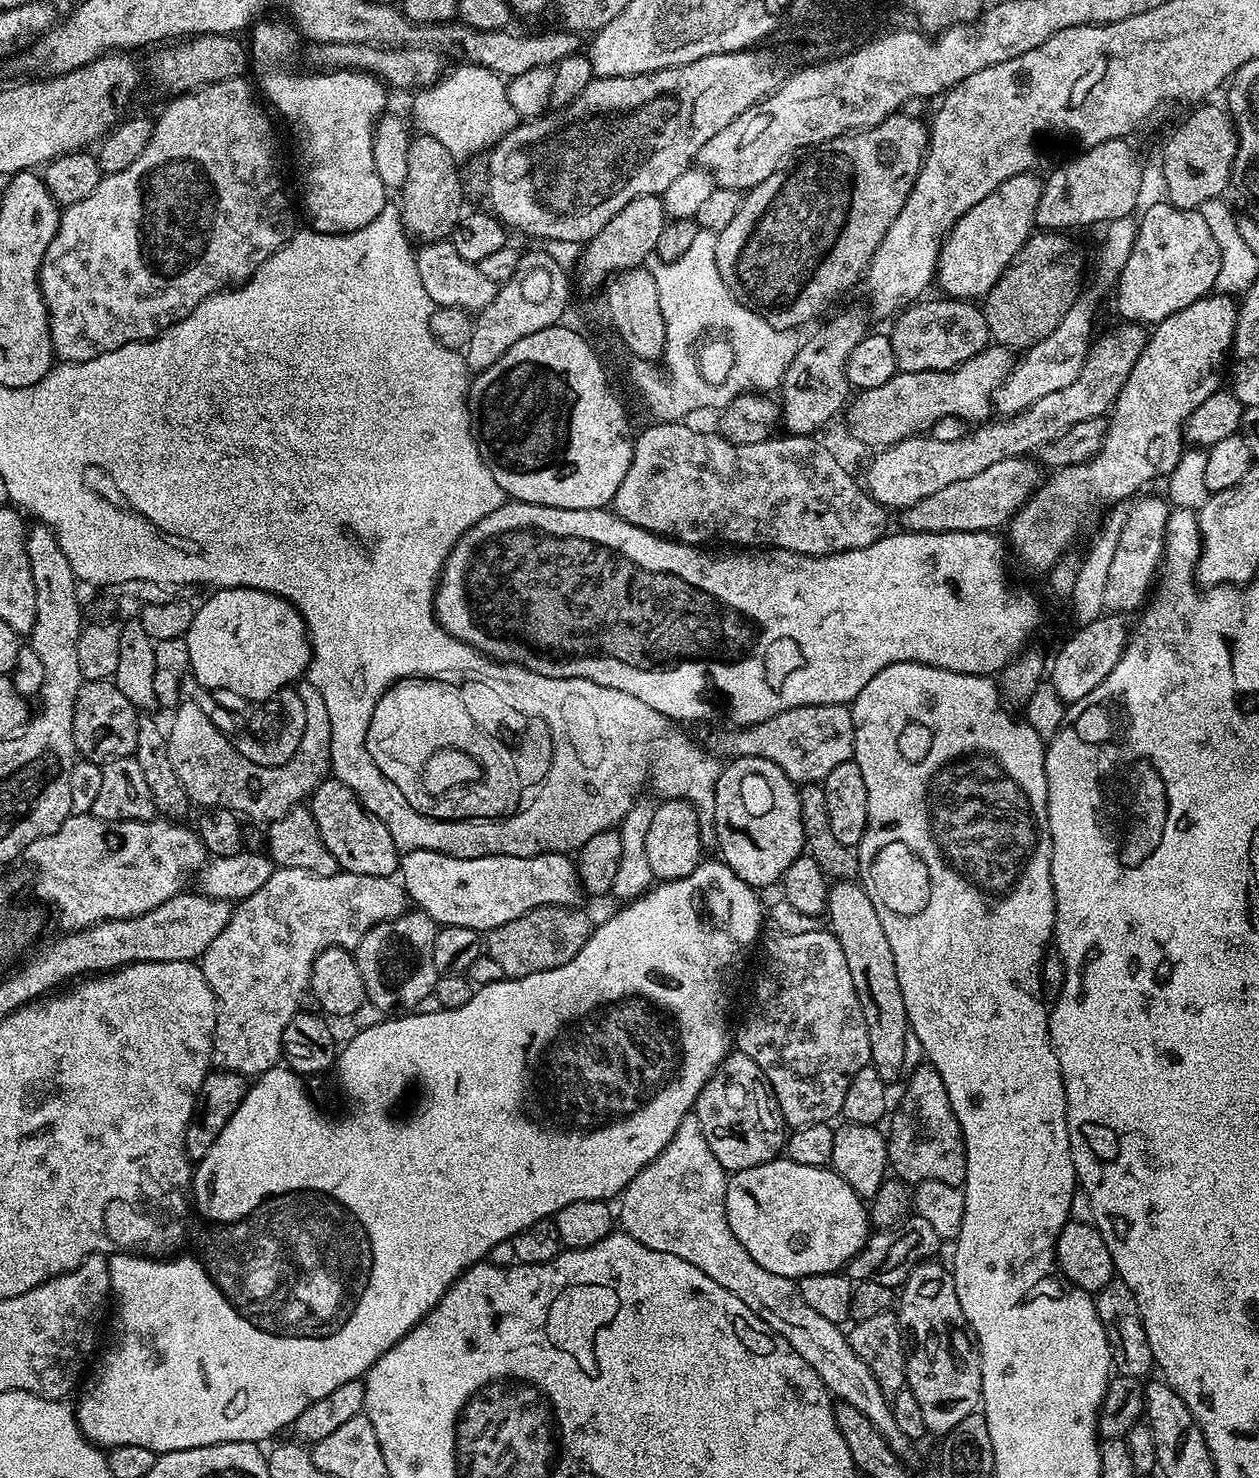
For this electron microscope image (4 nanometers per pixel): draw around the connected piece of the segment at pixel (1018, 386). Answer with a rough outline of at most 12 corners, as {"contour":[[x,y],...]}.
{"contour":[[1132,216],[1108,221],[1092,288],[1015,361],[994,408],[1024,412],[1078,378],[1100,299],[1134,250]]}

